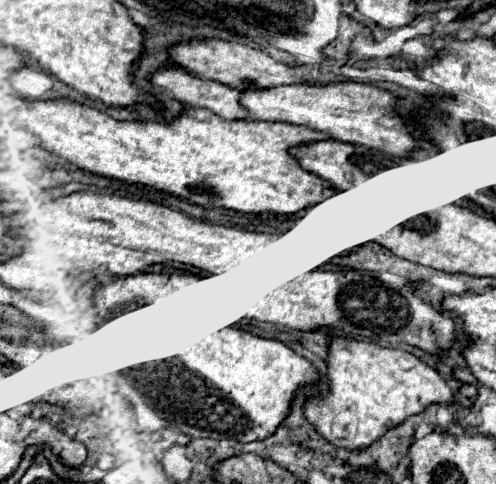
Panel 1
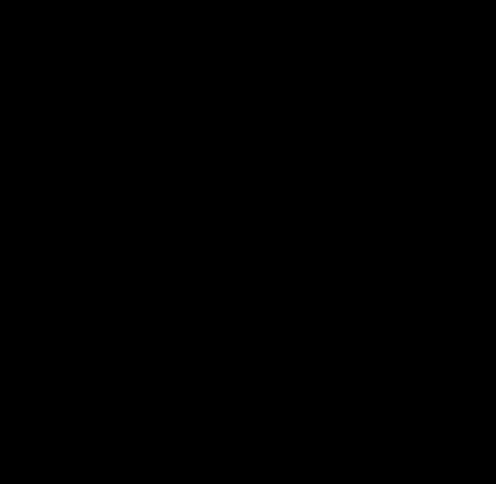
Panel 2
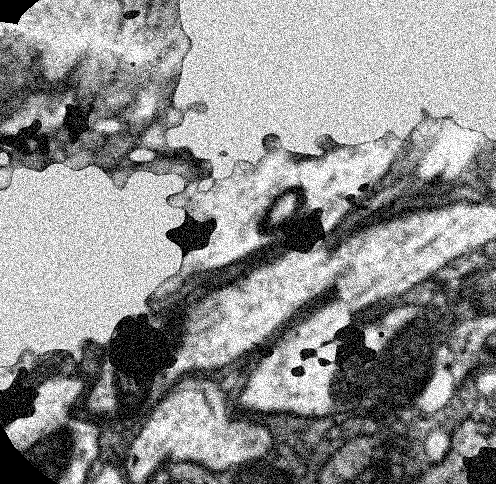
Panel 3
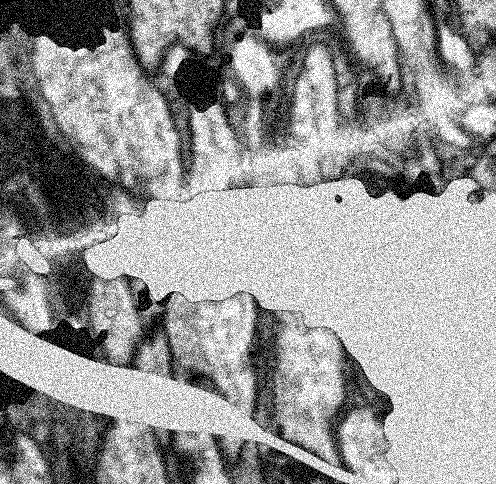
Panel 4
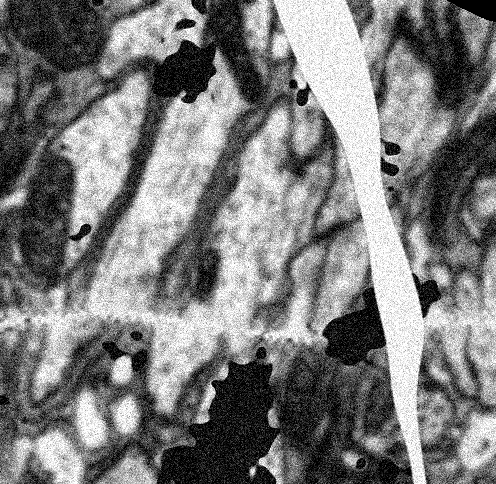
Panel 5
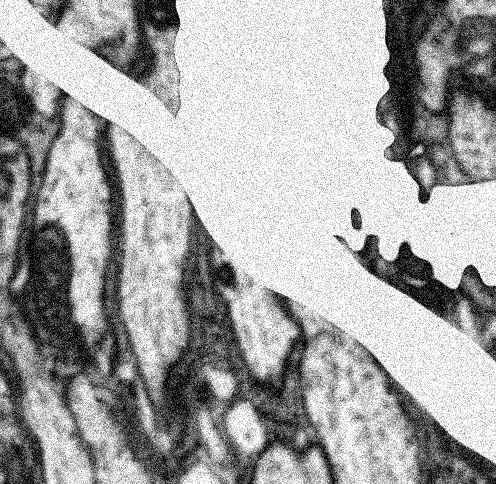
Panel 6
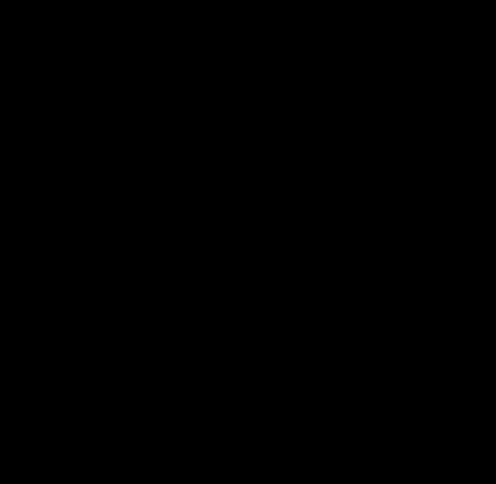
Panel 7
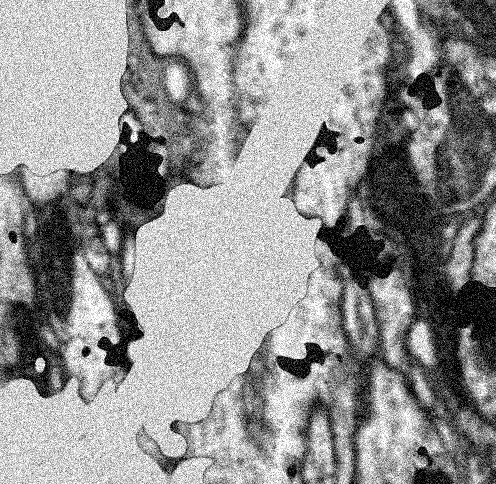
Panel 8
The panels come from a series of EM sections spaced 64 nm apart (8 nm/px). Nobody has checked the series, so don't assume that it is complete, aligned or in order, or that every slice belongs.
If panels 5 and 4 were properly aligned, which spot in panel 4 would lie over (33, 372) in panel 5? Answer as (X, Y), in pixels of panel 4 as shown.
(334, 92)

